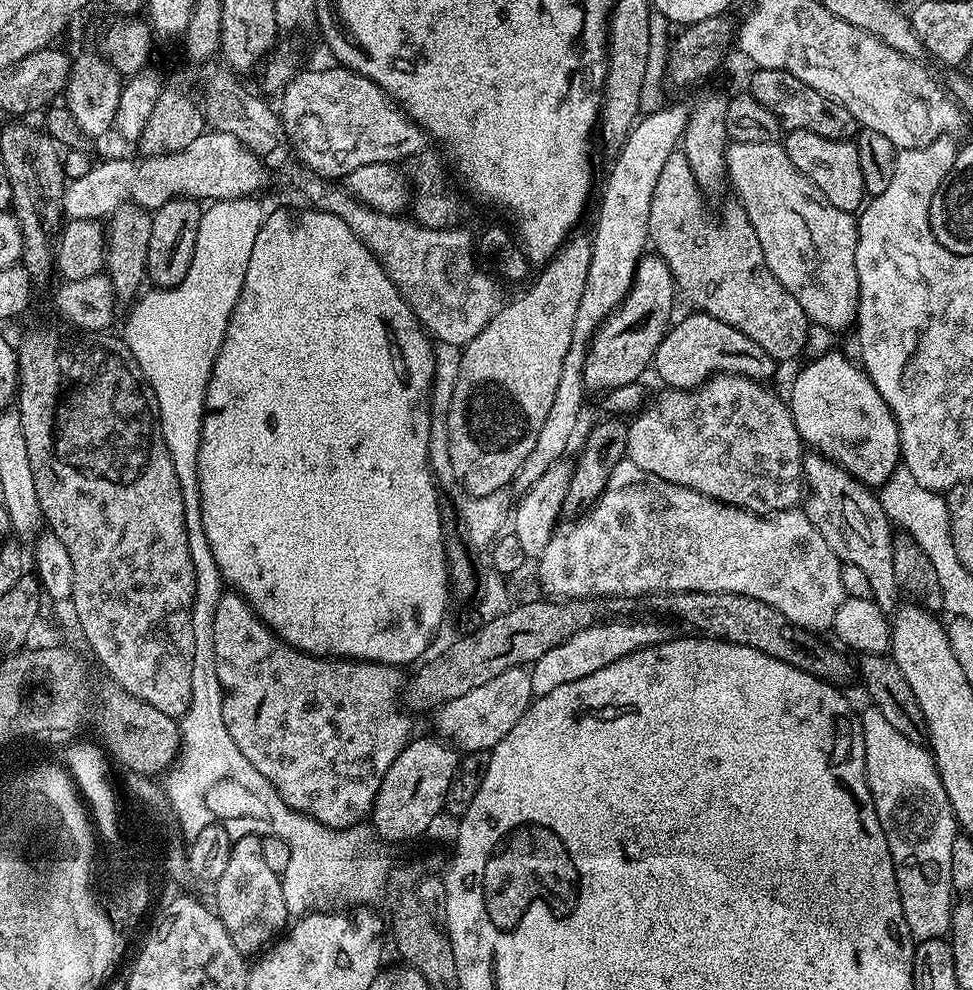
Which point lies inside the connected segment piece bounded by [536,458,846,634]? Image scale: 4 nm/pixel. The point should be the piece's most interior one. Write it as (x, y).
(643, 535)

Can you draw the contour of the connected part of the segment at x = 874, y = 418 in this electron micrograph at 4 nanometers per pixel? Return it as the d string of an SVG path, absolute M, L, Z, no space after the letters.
M835 350L809 359L809 364L793 378L792 393L786 396L786 403L792 410L794 426L801 441L809 449L815 450L825 460L832 461L838 467L845 468L855 480L860 480L869 488L876 490L888 481L884 477L884 436L892 436L892 427L898 430L898 426L890 406L886 406L874 382L863 367L855 359L852 360L847 360L842 353Z

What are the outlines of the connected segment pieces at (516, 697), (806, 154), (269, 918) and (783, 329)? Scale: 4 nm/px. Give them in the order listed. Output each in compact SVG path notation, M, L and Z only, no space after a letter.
M527 667L511 668L498 678L490 678L478 690L470 690L462 694L462 698L448 701L435 713L436 728L445 741L451 742L457 749L465 753L488 752L522 718L522 714L533 702L532 673Z
M803 128L789 131L783 137L782 143L790 162L810 183L818 186L818 190L822 190L825 200L838 206L838 210L855 213L865 203L866 193L862 166L858 162L858 150L852 140L822 138L822 134L814 134Z
M243 836L232 841L230 862L226 862L226 870L222 870L222 878L214 882L214 888L214 911L220 917L222 926L226 926L230 942L234 942L240 952L259 953L285 931L290 914L286 910L286 898L282 898L282 876L270 870L264 860L261 837Z
M683 151L672 152L670 158L666 158L666 163L662 166L662 174L658 177L658 186L654 186L654 198L650 198L648 239L655 255L661 256L666 262L672 279L676 281L677 289L683 295L684 292L688 295L688 300L692 303L692 306L695 306L701 312L718 318L718 322L726 322L726 326L734 326L734 330L742 330L742 334L746 334L746 338L750 338L750 342L756 342L758 346L762 346L762 350L766 350L766 354L770 354L772 360L783 362L783 360L794 359L800 351L803 353L808 347L808 330L810 327L808 315L804 313L802 306L798 306L798 298L794 298L794 294L790 294L785 290L782 282L778 282L778 278L774 278L770 266L766 266L766 258L762 254L762 246L758 242L758 234L754 234L754 226L750 226L750 218L744 213L744 208L738 202L731 202L732 204L725 206L724 213L720 216L720 221L716 221L712 220L712 216L708 213L708 208L704 205L704 202L706 202L705 193L700 191L700 186L690 170L690 162L684 157Z

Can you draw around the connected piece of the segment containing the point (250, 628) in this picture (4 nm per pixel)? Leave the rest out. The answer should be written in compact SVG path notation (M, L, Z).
M231 590L225 591L224 596L218 602L218 611L214 614L214 654L216 655L218 682L222 682L224 691L222 718L226 722L226 730L230 730L230 738L234 738L234 746L238 746L242 754L246 754L250 766L254 766L254 770L258 770L262 778L269 780L280 791L282 802L286 802L286 806L290 806L295 812L314 817L319 824L325 824L327 828L355 828L361 823L359 820L367 821L374 806L374 798L382 786L382 778L386 778L386 770L394 766L394 758L402 754L402 750L414 736L411 720L413 717L402 707L402 693L406 683L406 676L400 673L403 671L394 664L312 656L309 652L299 652L297 648L281 640L257 616L256 611L249 606L248 601L240 593Z

